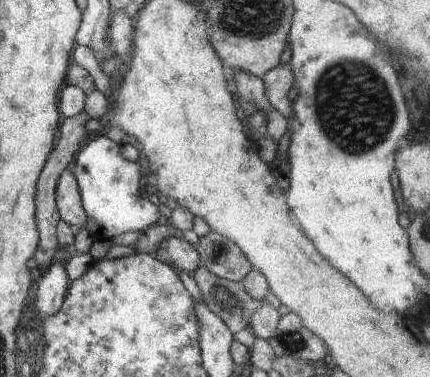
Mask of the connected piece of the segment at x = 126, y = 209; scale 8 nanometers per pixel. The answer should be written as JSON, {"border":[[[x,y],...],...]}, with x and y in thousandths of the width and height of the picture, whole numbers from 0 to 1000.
{"border":[[[249,361],[230,363],[205,379],[174,411],[167,454],[177,472],[188,536],[202,570],[202,589],[193,597],[219,637],[258,637],[270,623],[284,623],[293,613],[333,618],[347,602],[363,597],[372,581],[370,549],[344,525],[326,520],[328,438],[321,430],[298,427],[279,406],[281,382],[256,371]]]}

